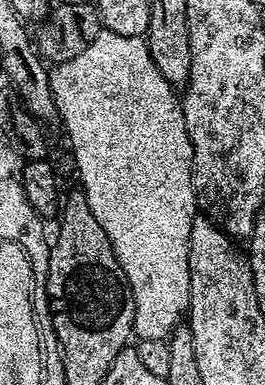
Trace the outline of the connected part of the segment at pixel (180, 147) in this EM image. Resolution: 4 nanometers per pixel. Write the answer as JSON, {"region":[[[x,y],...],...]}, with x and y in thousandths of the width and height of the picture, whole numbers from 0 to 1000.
{"region":[[[377,75],[366,104],[306,135],[306,145],[275,145],[275,156],[219,164],[189,184],[192,236],[208,252],[208,275],[223,283],[223,317],[253,335],[253,358],[268,366],[268,400],[283,408],[283,431],[298,439],[298,473],[313,504],[336,519],[336,543],[366,561],[366,582],[396,592],[396,613],[426,634],[426,655],[442,665],[442,686],[457,686],[457,706],[472,706],[472,727],[502,758],[509,792],[509,855],[525,873],[642,881],[649,862],[709,823],[721,803],[721,761],[713,758],[713,603],[728,592],[728,571],[743,561],[736,532],[736,491],[721,444],[736,408],[713,364],[713,343],[698,332],[691,268],[664,226],[645,223],[592,187],[592,166],[577,166],[577,145],[562,145],[562,125],[540,99],[517,94],[442,94],[442,83]]]}

